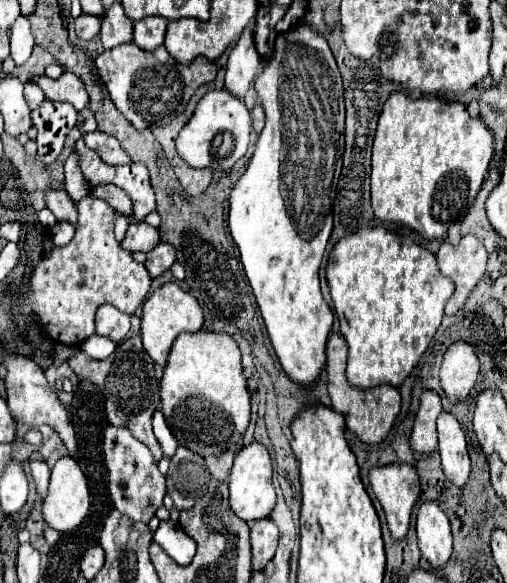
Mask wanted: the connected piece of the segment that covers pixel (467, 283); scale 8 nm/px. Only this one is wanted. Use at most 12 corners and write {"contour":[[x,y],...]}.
{"contour":[[475,235],[441,241],[439,271],[457,285],[445,315],[463,309],[485,273],[487,251]]}

